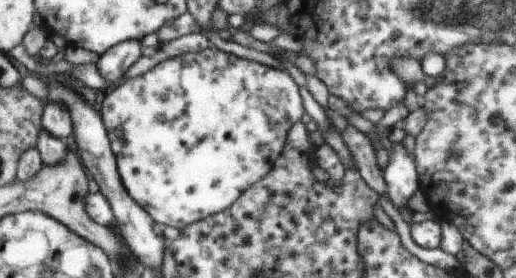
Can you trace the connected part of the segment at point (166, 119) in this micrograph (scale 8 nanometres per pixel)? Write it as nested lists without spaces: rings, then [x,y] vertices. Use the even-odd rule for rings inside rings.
[[[212,44],[199,52],[183,53],[163,60],[143,75],[124,80],[120,85],[107,91],[102,113],[108,132],[111,135],[114,152],[120,158],[120,174],[123,176],[124,184],[128,187],[128,192],[131,192],[136,202],[144,205],[144,208],[160,224],[182,230],[188,224],[193,224],[208,216],[214,216],[218,212],[226,210],[226,208],[232,207],[232,204],[239,200],[239,197],[247,188],[262,180],[272,170],[276,159],[282,154],[288,131],[304,116],[304,108],[302,108],[302,98],[298,94],[298,86],[292,80],[292,76],[288,78],[286,70],[270,68],[270,66],[264,66],[259,62],[243,59],[232,53],[222,52]]]

